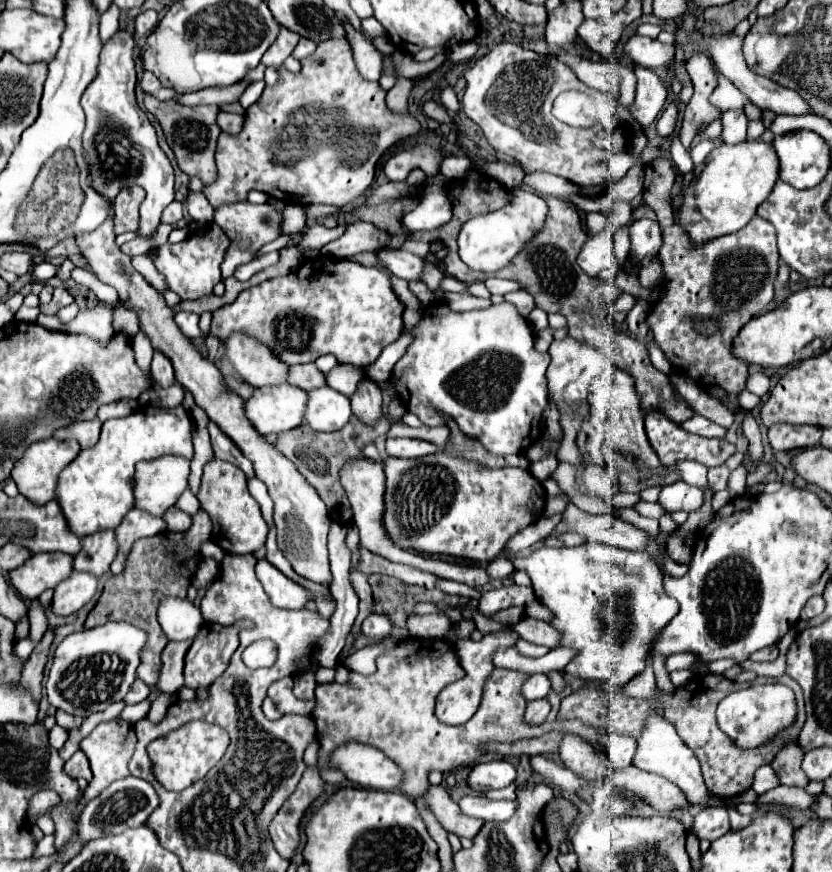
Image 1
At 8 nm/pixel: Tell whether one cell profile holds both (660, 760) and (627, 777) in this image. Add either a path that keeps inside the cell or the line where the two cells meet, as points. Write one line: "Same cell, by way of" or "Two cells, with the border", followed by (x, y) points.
Two cells, with the border (632, 764), (640, 770), (661, 776), (675, 784), (684, 793), (690, 804)

